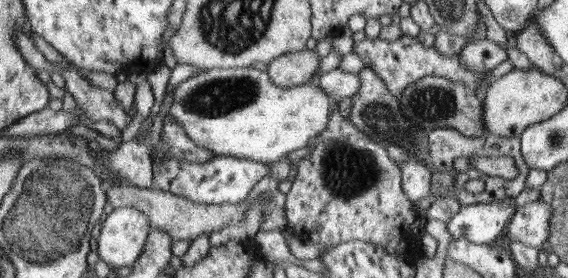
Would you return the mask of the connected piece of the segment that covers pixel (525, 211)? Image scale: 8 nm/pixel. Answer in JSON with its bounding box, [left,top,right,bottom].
[507,200,552,249]

